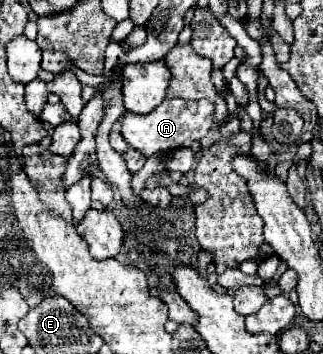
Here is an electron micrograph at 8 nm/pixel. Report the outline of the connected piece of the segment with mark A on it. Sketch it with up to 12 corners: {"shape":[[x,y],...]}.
{"shape":[[165,98],[153,112],[123,114],[125,142],[145,158],[201,140],[209,100]]}

